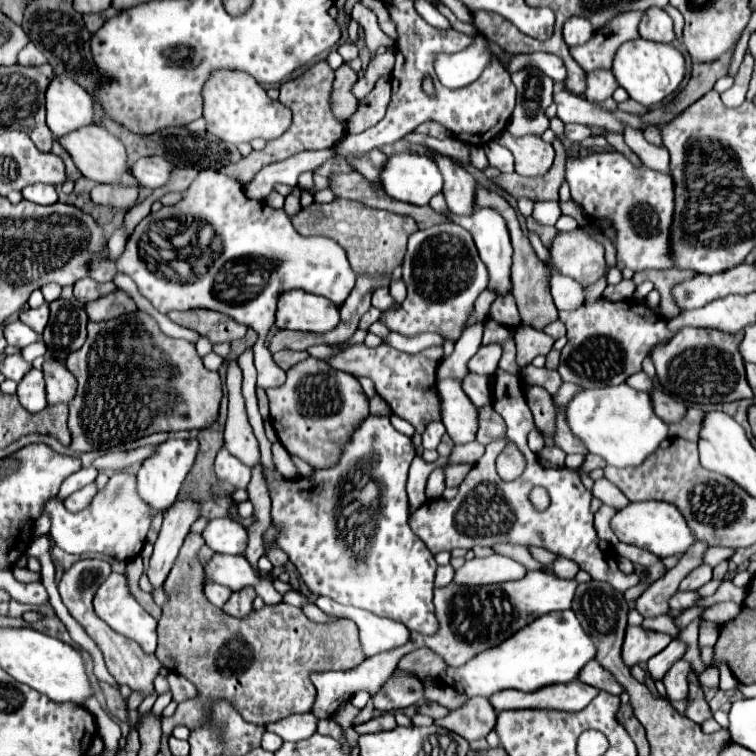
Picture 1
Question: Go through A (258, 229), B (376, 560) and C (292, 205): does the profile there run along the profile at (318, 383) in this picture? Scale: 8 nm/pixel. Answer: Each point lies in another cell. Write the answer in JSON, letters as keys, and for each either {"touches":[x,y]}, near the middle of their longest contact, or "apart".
{"A":{"touches":[277,386]},"B":{"touches":[342,446]},"C":"apart"}

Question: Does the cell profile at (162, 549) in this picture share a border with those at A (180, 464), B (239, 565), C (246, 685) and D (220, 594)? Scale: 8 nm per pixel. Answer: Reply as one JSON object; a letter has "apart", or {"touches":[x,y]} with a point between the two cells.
{"A":{"touches":[170,506]},"B":"apart","C":{"touches":[175,559]},"D":"apart"}

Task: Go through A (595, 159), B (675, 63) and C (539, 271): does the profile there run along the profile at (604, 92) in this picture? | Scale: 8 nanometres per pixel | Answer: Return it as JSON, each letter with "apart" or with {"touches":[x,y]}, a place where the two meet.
{"A":"apart","B":{"touches":[614,77]},"C":"apart"}

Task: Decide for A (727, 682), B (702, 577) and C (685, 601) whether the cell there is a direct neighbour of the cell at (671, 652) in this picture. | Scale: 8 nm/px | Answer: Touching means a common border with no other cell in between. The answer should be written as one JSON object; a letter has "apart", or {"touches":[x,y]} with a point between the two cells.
{"A":"apart","B":"apart","C":"apart"}

